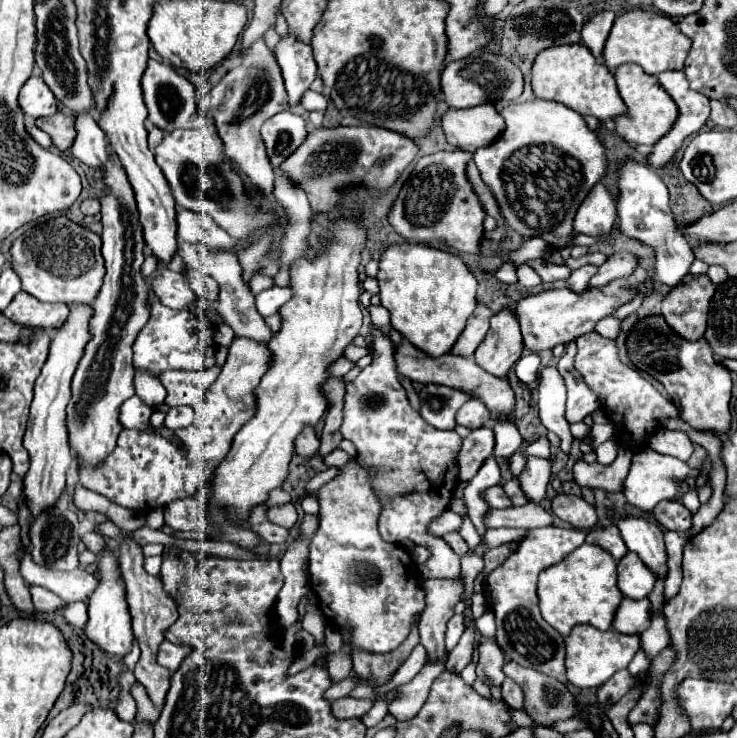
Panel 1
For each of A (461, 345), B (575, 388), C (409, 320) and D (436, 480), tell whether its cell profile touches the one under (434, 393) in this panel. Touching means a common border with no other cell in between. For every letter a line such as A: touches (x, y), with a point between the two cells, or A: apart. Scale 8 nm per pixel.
A: apart
B: apart
C: apart
D: touches (433, 425)

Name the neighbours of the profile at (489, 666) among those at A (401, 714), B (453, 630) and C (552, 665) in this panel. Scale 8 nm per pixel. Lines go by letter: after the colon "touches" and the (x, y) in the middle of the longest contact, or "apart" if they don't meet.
A: apart
B: apart
C: touches (500, 648)

